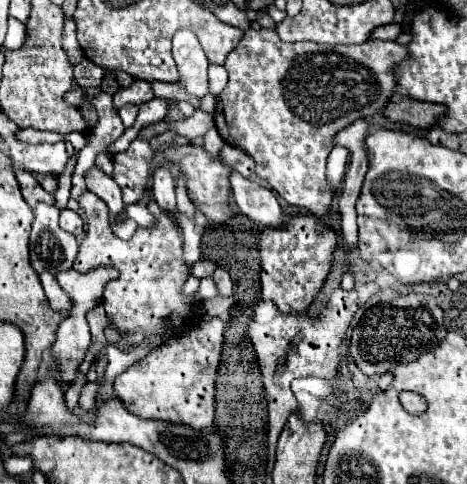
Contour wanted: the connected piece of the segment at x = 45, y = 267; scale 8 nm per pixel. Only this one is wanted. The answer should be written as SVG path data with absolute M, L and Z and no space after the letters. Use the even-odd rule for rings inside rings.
M38 203L34 207L34 215L36 219L30 233L32 269L36 273L58 273L70 269L78 253L78 241L58 225L60 209L56 205Z

